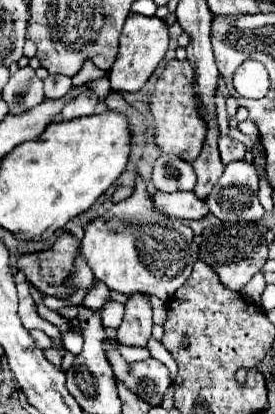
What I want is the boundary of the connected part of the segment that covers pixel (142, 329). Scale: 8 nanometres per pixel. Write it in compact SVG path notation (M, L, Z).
M131 293L125 303L125 317L117 329L117 341L125 345L143 347L151 339L153 309L145 293Z

